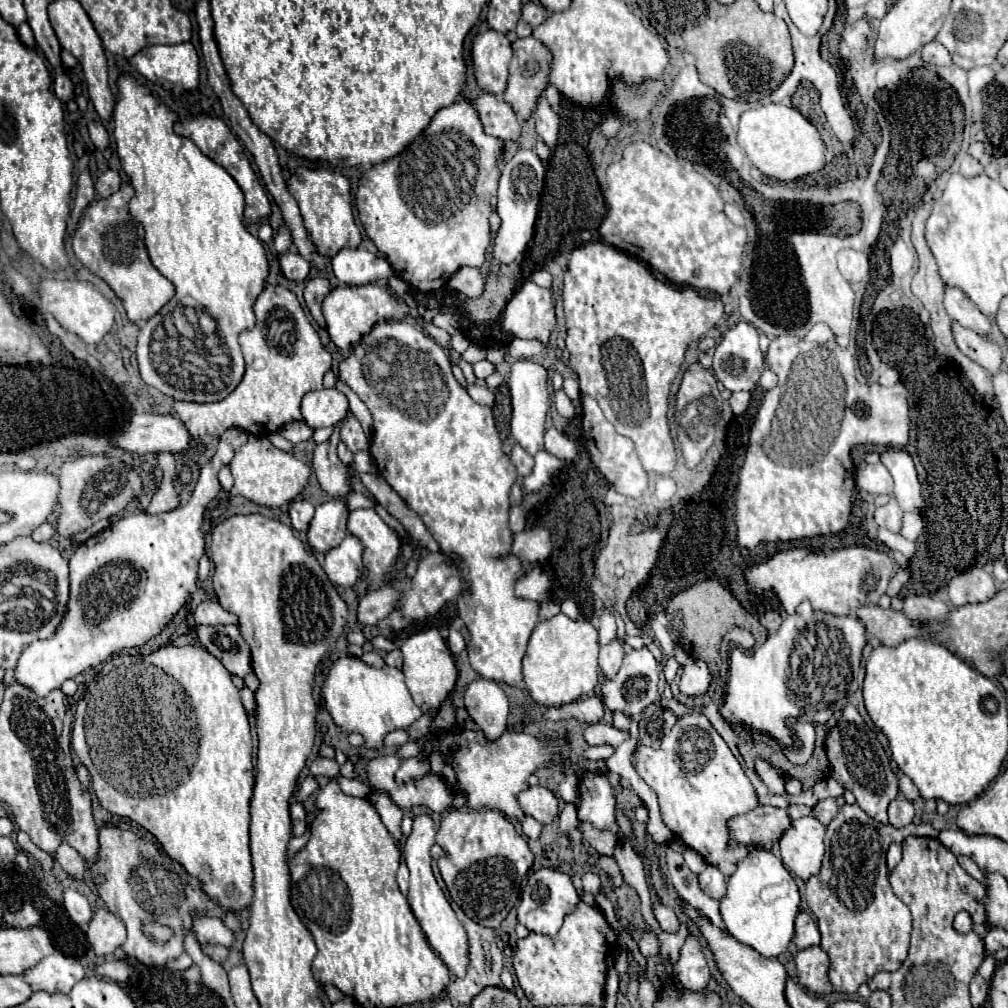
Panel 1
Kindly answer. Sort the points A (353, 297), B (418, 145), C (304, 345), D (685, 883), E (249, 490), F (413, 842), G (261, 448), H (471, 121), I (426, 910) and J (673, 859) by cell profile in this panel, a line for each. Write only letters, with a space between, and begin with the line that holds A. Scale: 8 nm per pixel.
A
B H
C
D J
E G
F I

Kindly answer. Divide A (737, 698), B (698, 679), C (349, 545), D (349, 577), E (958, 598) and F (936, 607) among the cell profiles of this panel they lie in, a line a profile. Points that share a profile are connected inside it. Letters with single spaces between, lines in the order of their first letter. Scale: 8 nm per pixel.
A
B
C D
E
F

